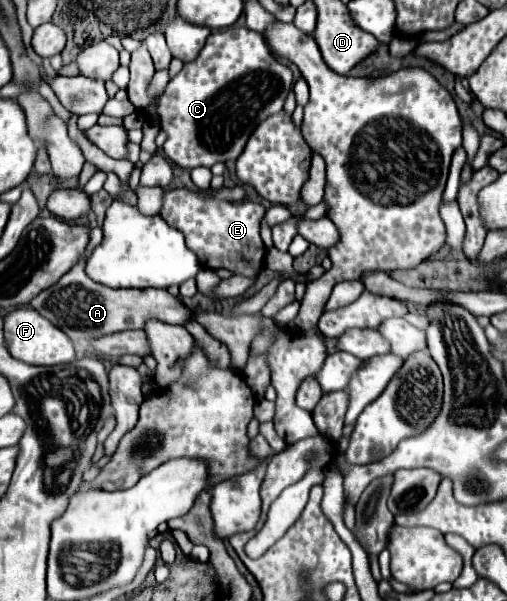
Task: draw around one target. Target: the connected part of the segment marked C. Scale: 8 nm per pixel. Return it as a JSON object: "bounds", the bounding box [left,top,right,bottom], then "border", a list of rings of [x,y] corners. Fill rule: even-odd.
{"bounds":[156,26,292,170],"border":[[[234,26],[212,32],[200,56],[194,62],[184,64],[184,68],[177,76],[170,79],[160,102],[156,104],[160,126],[168,134],[168,140],[162,148],[164,154],[174,164],[188,170],[196,166],[210,168],[216,162],[236,160],[244,150],[244,144],[250,138],[254,126],[258,126],[258,122],[266,120],[270,114],[276,114],[278,110],[284,108],[284,98],[290,88],[292,88],[290,68],[274,60],[262,34]]]}

